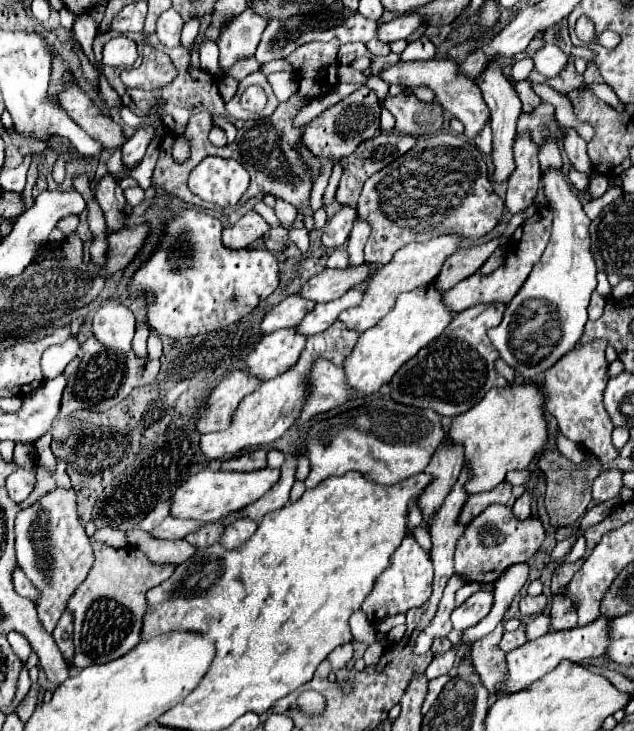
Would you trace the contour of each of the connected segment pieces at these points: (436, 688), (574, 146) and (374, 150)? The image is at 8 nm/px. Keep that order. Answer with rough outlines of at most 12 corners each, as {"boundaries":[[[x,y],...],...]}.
{"boundaries":[[[448,675],[436,677],[428,683],[426,701],[422,703],[422,713],[440,695],[442,687],[450,681]],[[566,129],[564,151],[570,163],[584,173],[592,173],[586,141]],[[380,133],[340,161],[340,205],[356,205],[364,181],[408,153],[416,137]]]}

